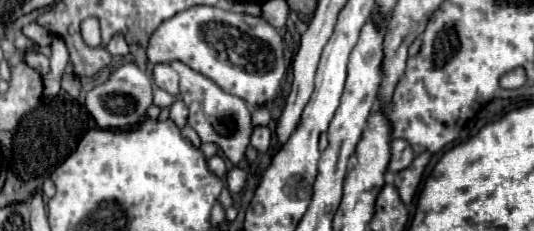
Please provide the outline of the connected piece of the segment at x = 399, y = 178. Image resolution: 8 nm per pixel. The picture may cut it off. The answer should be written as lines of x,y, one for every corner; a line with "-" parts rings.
420,153
416,155
416,159
412,161
410,167
398,171
394,175
394,185
400,193
400,199
404,203
410,203
418,185
420,185
420,179
422,179
422,173
424,173
424,167
428,165
428,159
430,159
430,153

